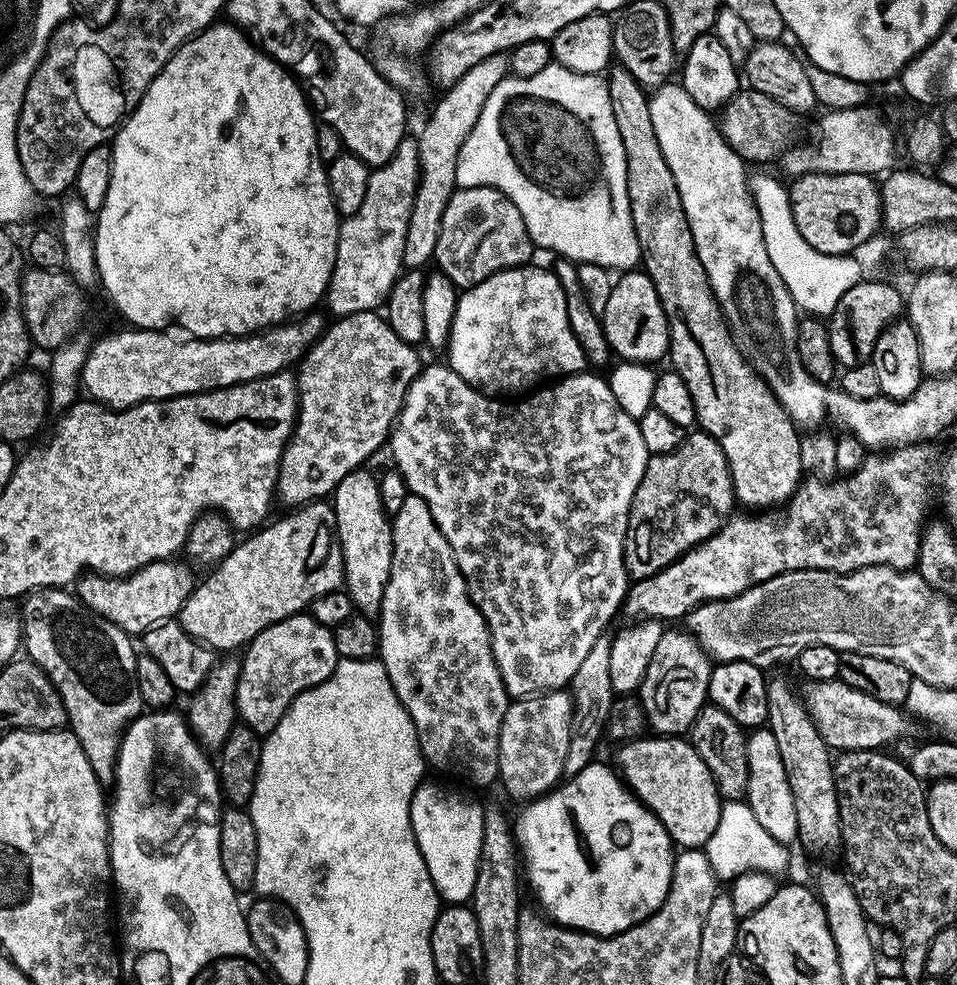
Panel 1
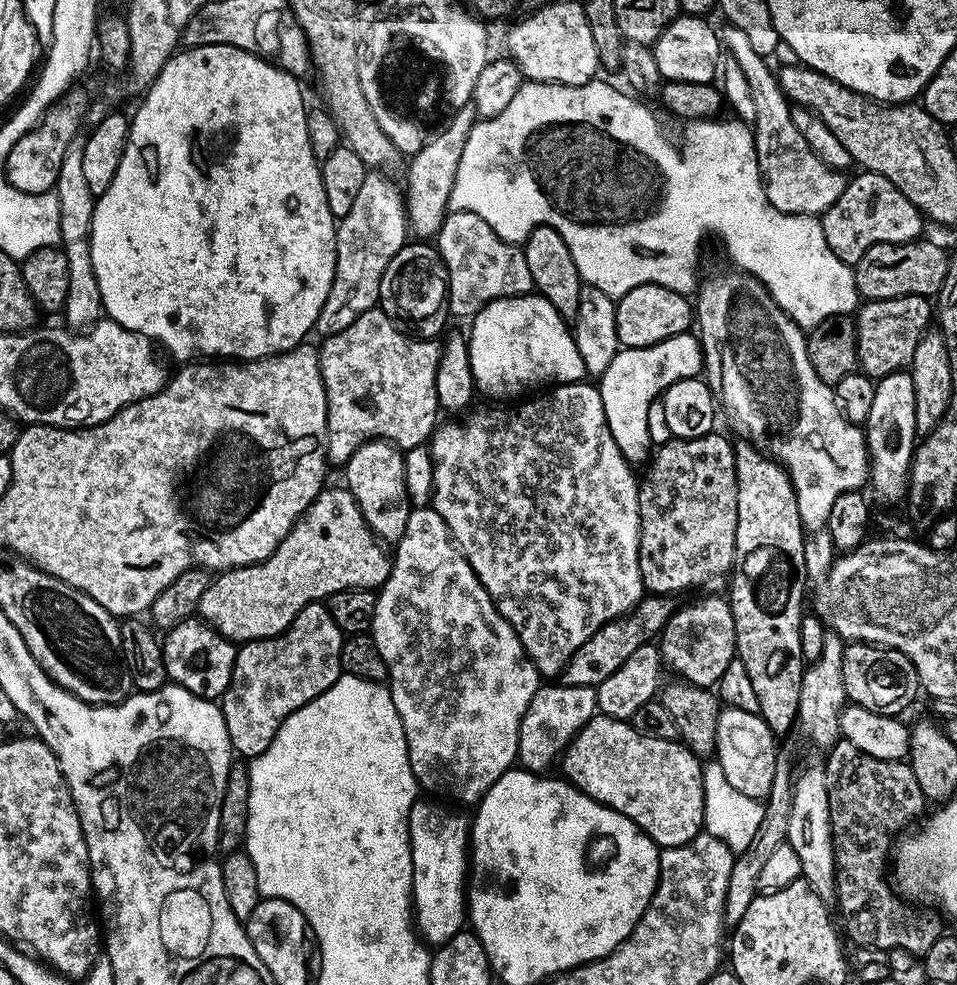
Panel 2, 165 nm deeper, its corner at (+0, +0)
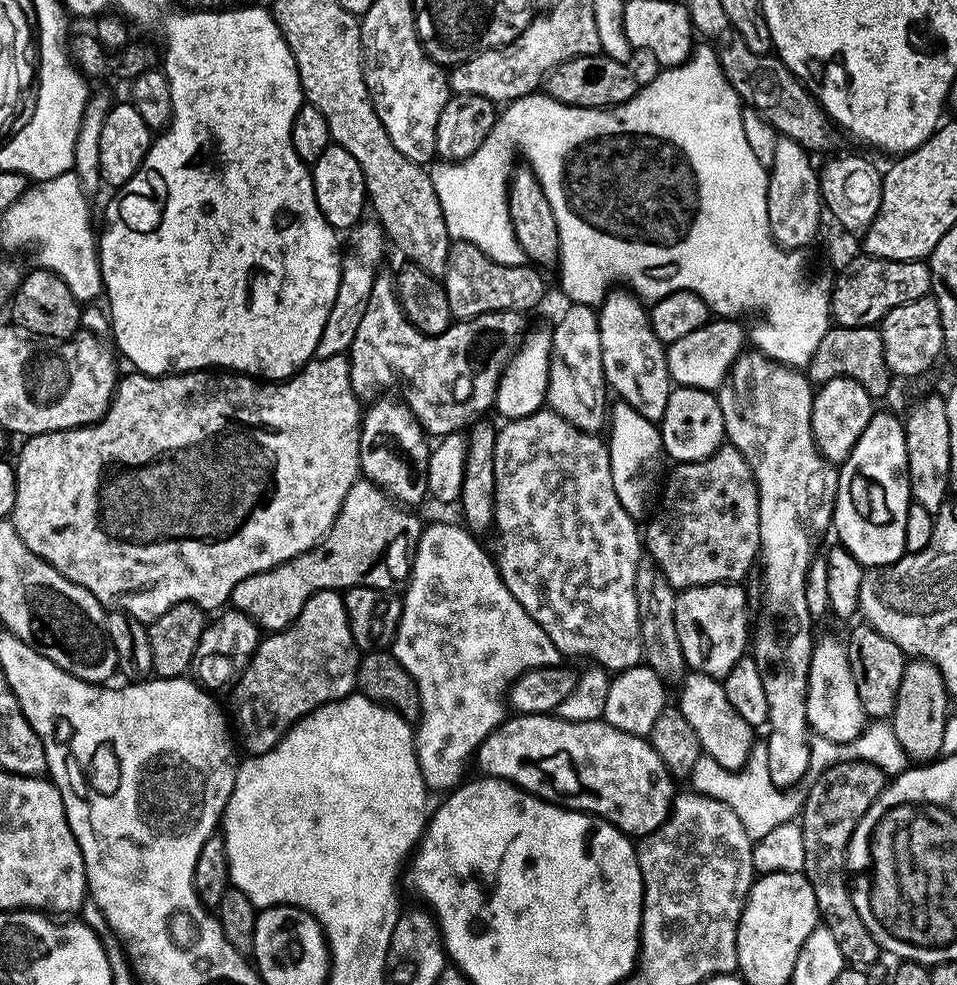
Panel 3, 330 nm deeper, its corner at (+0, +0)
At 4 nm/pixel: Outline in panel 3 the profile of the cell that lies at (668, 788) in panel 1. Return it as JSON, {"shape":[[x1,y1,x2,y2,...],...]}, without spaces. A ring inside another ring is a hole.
{"shape":[[555,714,547,716,513,715,505,719,500,727,489,734,480,749,476,751,474,764,481,768,483,775,498,780,508,780,540,800,549,800,574,812,587,812,608,820,629,838,643,838,658,830,672,809,672,797,677,795,674,778,668,767,658,758,651,743,643,736,626,734,610,726,608,721,562,720]]}

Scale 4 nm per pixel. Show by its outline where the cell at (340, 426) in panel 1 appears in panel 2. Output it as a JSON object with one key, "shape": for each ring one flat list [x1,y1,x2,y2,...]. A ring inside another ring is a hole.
{"shape":[[379,307,366,310,346,330,323,337,319,345,320,369,328,403,328,443,326,456,333,465,343,466,367,440,388,440,401,450,427,445,438,427,436,412,441,411,436,397,436,371,440,361,439,343,421,340,401,332]]}

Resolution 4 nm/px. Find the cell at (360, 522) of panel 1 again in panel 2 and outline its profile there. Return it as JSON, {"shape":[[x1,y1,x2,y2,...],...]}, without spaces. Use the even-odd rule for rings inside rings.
{"shape":[[367,440,343,465,343,483,358,502,362,516,376,539,385,545,394,546,406,534,406,522,413,507,406,490,406,466,404,452,388,440]]}

